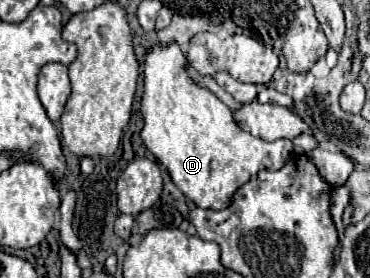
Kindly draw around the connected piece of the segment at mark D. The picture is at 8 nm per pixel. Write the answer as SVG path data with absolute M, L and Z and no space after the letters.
M177 44L155 46L153 50L149 50L145 58L145 94L141 98L141 114L145 118L141 138L147 150L159 160L159 164L163 164L169 170L175 186L203 210L229 208L235 192L249 178L257 176L257 172L263 168L267 170L283 168L285 162L289 160L289 154L291 156L295 154L291 140L267 142L241 130L231 120L231 110L215 94L193 84L193 76L189 74L189 70L185 70L185 54Z

